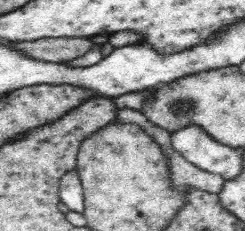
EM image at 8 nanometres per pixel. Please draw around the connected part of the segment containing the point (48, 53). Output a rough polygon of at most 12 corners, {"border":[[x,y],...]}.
{"border":[[92,37],[36,39],[16,43],[40,61],[74,61],[92,47]]}

